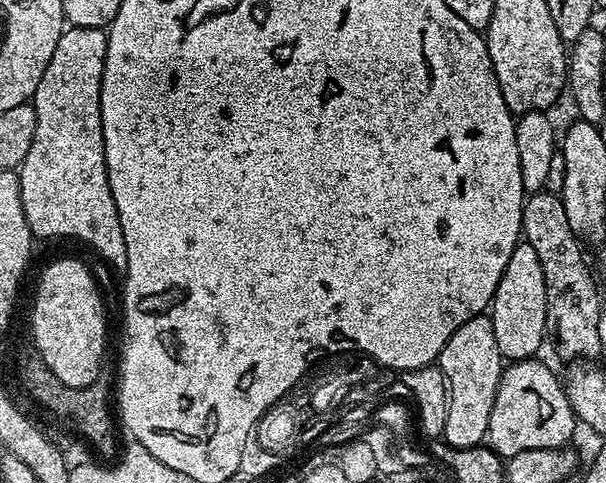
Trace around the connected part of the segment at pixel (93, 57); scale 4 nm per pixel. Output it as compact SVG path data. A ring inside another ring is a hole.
M65 28L30 102L36 112L34 143L30 143L30 151L20 165L18 176L22 211L32 234L37 238L77 237L90 248L97 249L114 268L124 271L128 268L126 239L122 235L118 207L114 207L114 195L110 191L100 110L100 88L107 46L108 34L104 29Z

